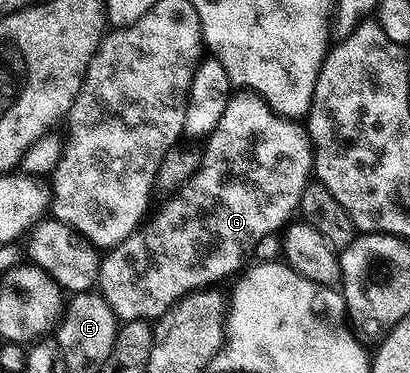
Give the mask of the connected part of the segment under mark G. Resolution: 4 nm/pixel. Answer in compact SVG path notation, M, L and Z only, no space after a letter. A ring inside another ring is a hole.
M249 90L231 95L216 130L205 137L206 148L201 149L202 160L192 178L167 199L170 201L155 216L153 213L133 234L124 238L124 242L102 256L97 287L119 321L157 321L188 293L217 285L217 280L225 276L241 273L256 242L260 242L264 234L285 229L293 217L290 215L298 212L300 194L311 179L314 166L309 131L298 124L301 123L297 119L272 111Z

